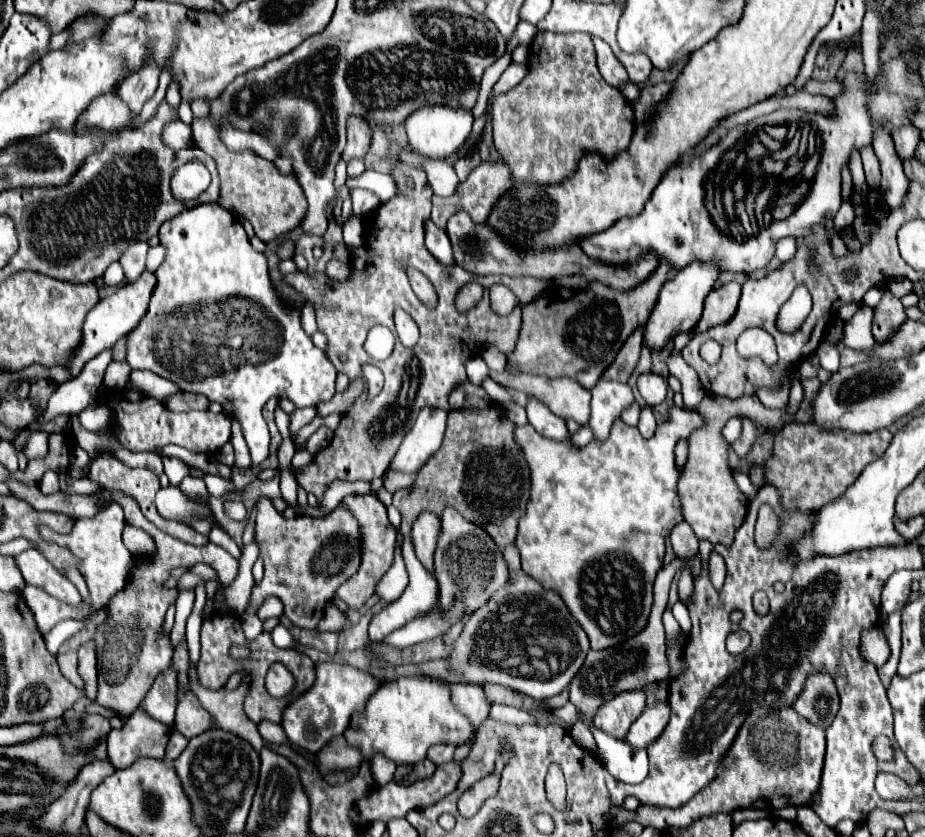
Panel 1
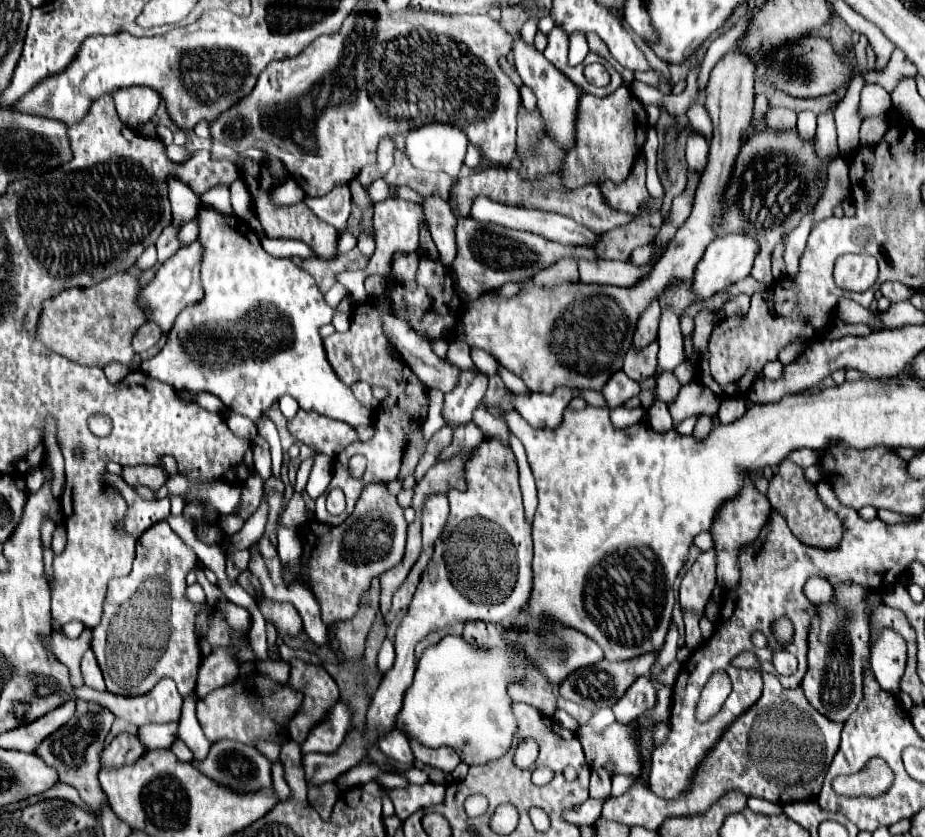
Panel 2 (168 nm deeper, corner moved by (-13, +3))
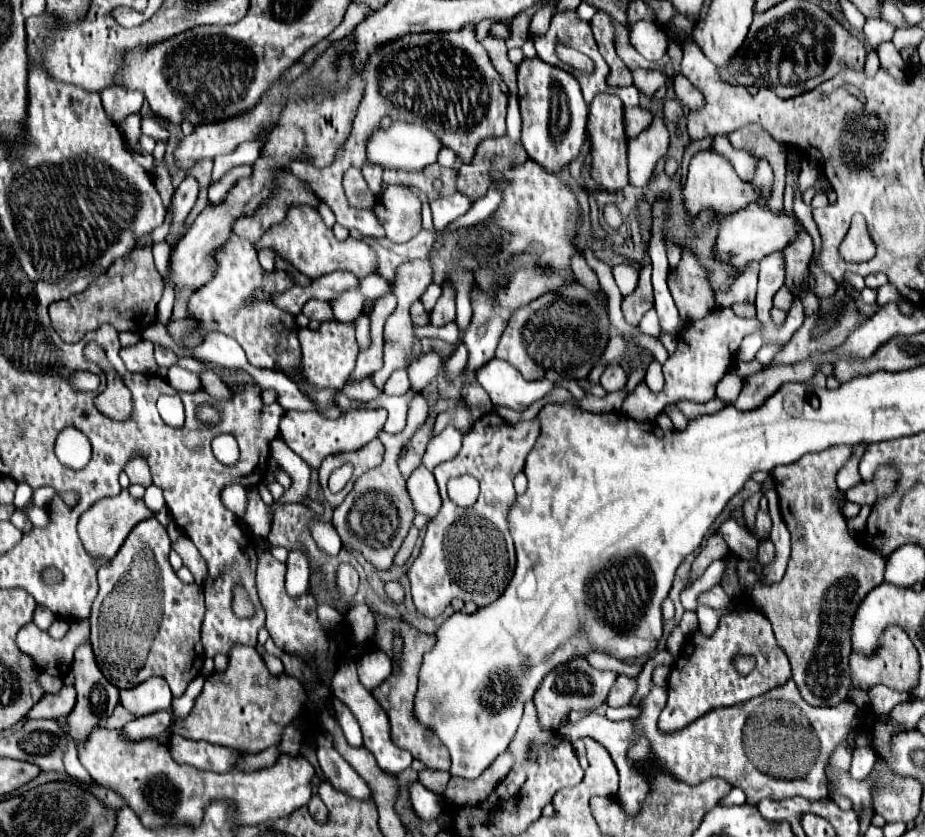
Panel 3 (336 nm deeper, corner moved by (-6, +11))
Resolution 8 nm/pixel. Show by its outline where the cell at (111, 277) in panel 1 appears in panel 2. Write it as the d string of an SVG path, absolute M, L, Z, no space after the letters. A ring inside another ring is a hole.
M151 245L151 247L147 247L145 253L137 259L137 267L139 267L139 269L151 269L155 263L157 263L157 251L155 251L155 247Z

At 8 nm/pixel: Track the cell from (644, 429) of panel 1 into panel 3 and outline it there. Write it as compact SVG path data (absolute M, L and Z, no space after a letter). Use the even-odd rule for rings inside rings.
M668 405L668 407L666 407L666 413L668 413L668 417L672 419L672 423L674 423L674 427L676 427L678 431L688 425L688 419L686 419L674 405Z

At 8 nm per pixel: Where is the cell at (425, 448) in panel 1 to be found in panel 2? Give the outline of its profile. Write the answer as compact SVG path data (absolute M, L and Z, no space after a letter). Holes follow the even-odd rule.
M471 371L461 373L461 381L453 393L445 393L441 417L449 429L457 429L471 421L471 413L483 399L487 389L487 377L475 375Z

